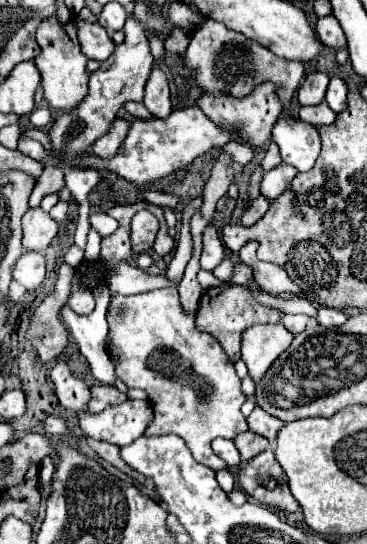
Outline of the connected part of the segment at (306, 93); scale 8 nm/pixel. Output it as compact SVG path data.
M309 73L299 87L299 103L301 105L319 105L325 99L325 91L329 85L329 77L325 73Z

